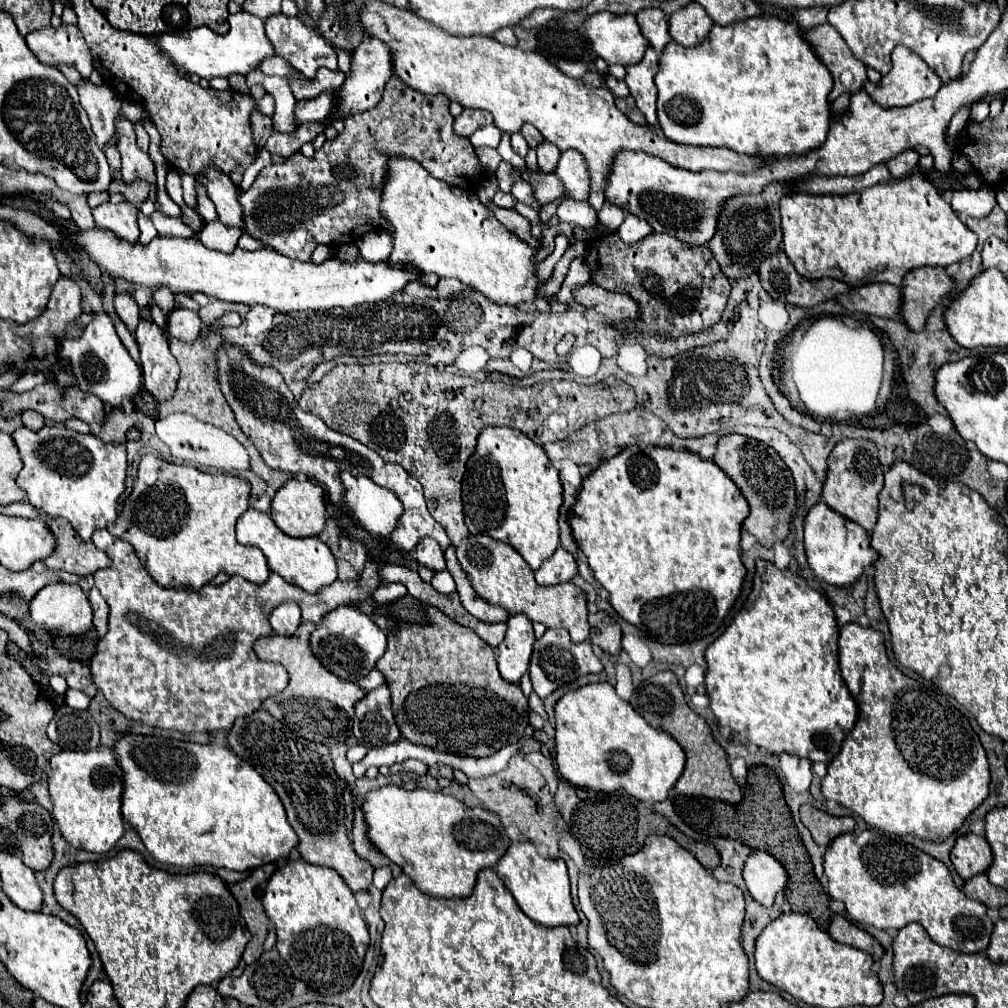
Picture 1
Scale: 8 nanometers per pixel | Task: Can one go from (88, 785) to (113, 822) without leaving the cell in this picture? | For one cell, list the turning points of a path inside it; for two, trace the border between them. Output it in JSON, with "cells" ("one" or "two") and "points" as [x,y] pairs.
{"cells":"one","points":[[114,821]]}

